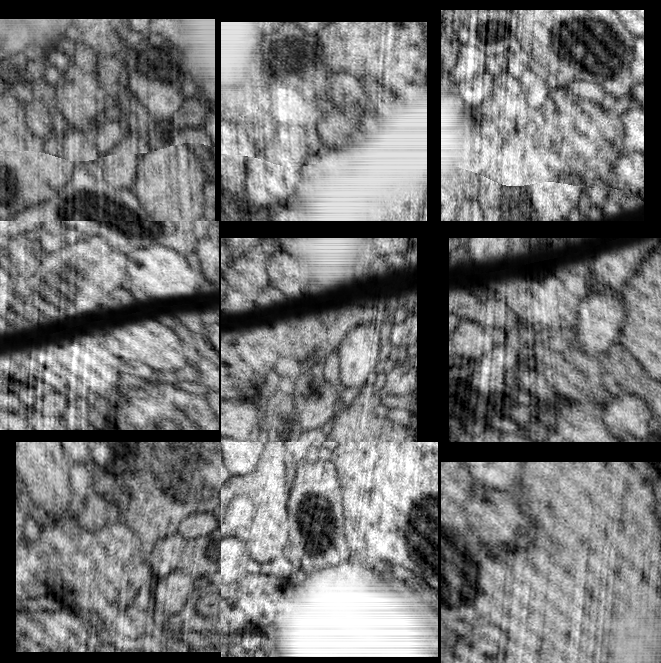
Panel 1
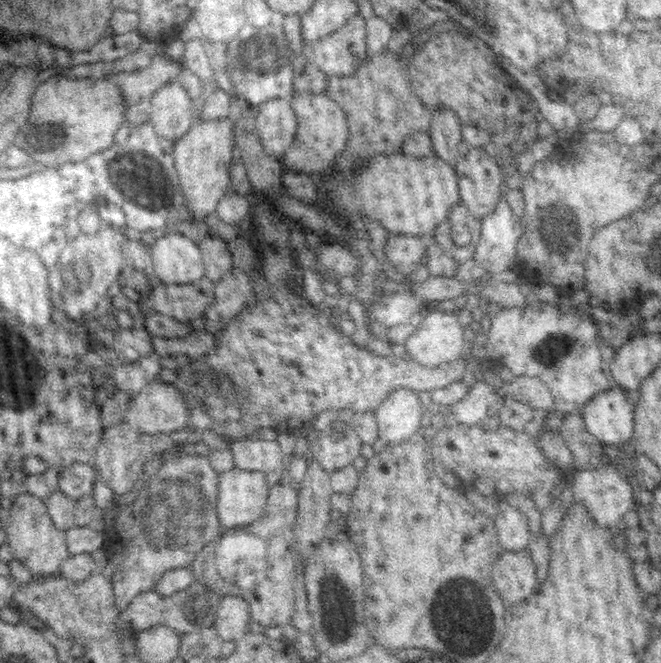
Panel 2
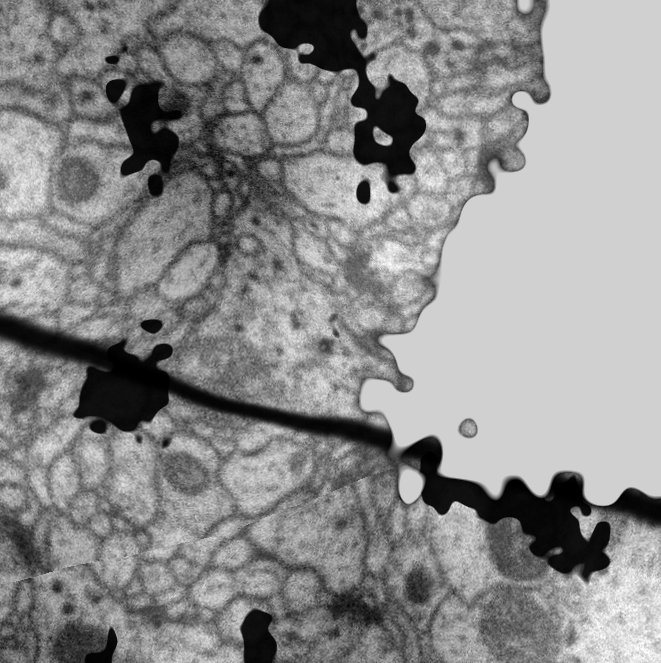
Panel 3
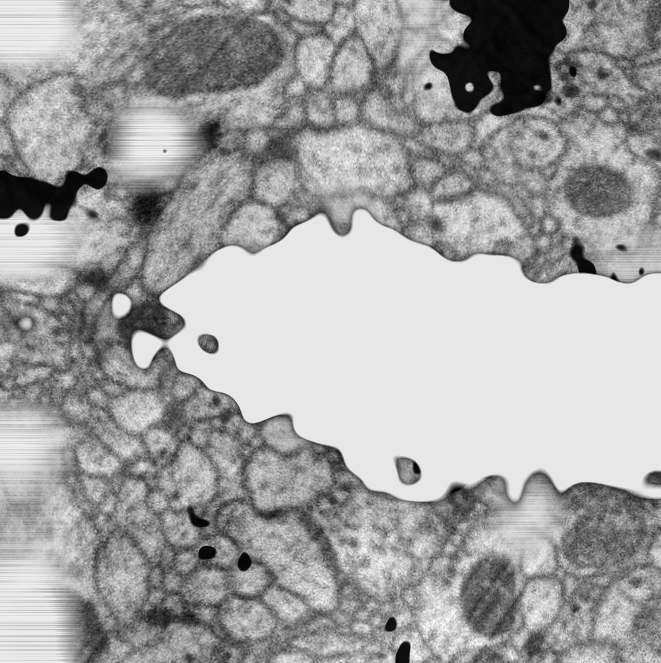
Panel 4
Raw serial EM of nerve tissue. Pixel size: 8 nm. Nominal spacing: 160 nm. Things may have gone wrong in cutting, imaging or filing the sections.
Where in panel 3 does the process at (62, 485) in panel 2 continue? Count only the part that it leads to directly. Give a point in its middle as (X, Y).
(91, 453)

